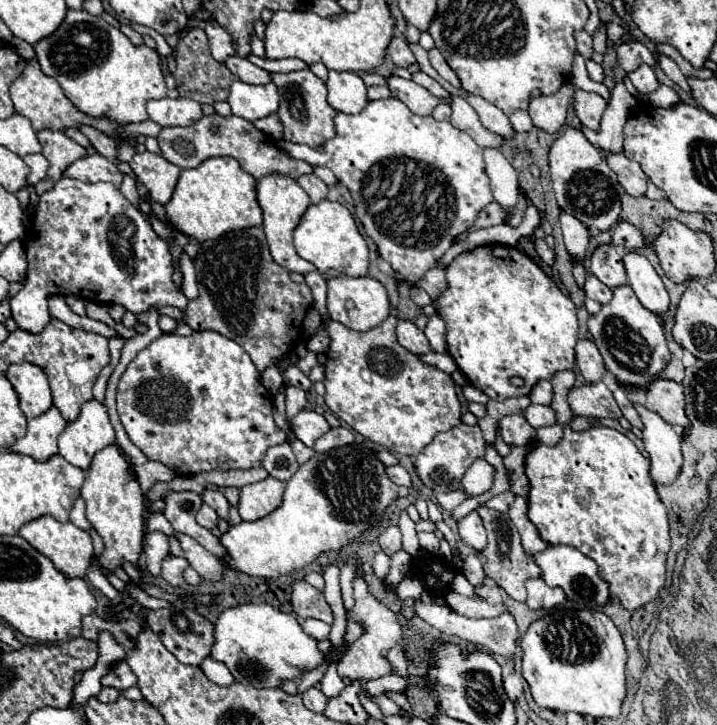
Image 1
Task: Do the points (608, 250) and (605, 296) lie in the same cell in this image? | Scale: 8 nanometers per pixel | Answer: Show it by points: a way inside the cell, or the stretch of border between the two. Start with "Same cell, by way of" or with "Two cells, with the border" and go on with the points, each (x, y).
Two cells, with the border (587, 271), (595, 275), (601, 283), (604, 283), (612, 290)

